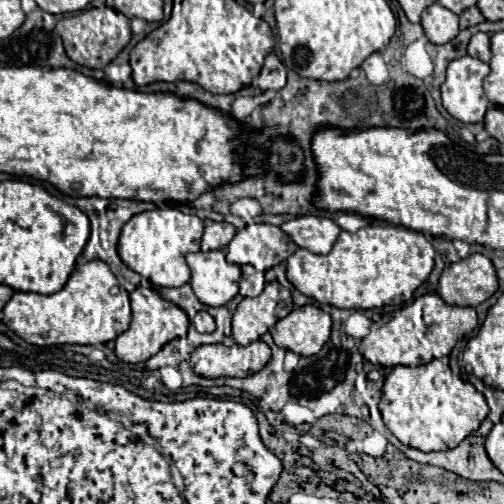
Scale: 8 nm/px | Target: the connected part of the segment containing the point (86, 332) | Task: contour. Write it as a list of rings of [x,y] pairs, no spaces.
[[[86,261],[76,263],[66,285],[52,295],[38,295],[38,293],[14,293],[12,299],[4,307],[4,323],[12,329],[18,337],[32,345],[100,345],[116,339],[124,333],[130,325],[130,299],[128,291],[118,287],[118,279],[110,271],[104,261]]]

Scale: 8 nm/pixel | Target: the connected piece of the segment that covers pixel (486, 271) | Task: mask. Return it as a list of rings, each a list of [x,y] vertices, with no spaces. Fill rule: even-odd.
[[[482,253],[448,265],[440,275],[438,295],[448,305],[478,307],[498,289],[498,277],[492,261]]]

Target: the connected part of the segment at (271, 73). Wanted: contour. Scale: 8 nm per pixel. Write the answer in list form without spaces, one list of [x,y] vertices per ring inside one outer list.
[[[270,53],[266,57],[264,67],[262,67],[260,75],[253,80],[252,85],[262,91],[269,89],[278,91],[278,89],[282,89],[286,85],[286,69],[284,69],[282,61],[274,53]]]

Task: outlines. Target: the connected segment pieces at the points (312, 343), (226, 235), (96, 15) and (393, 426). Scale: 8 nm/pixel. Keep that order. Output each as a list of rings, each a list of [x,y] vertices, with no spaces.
[[[304,305],[280,319],[272,329],[274,343],[296,355],[316,355],[330,339],[332,319],[320,307]]]
[[[204,221],[204,237],[202,237],[202,251],[212,249],[226,249],[226,245],[236,235],[236,227],[230,223],[216,223],[216,221]]]
[[[102,7],[102,9],[86,9],[82,13],[64,17],[56,23],[56,33],[62,37],[66,55],[84,67],[104,69],[130,41],[130,19],[120,15],[120,11]]]
[[[432,359],[418,367],[394,367],[386,375],[380,399],[380,413],[386,427],[410,447],[420,451],[454,449],[462,439],[480,427],[488,415],[488,403],[468,381],[456,377],[448,363]]]

